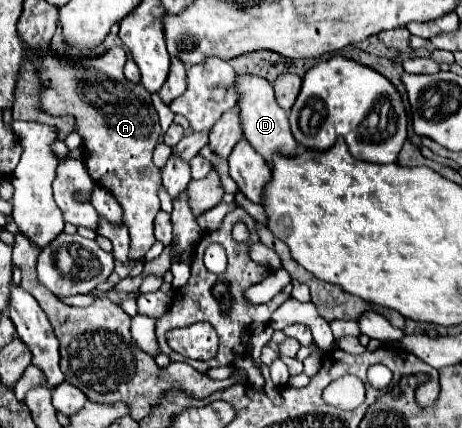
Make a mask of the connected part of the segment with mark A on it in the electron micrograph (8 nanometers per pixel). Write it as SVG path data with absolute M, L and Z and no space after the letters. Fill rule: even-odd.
M119 47L89 61L71 61L71 65L69 59L53 59L53 53L49 51L41 65L41 77L45 77L41 109L51 115L73 115L77 119L75 131L85 137L83 159L87 171L97 185L107 187L121 203L123 223L131 237L129 259L135 261L143 259L155 243L153 219L161 211L157 195L161 187L161 169L153 163L151 155L161 135L161 125L149 91L143 85L125 79L125 61L127 55ZM93 73L99 77L91 77Z

